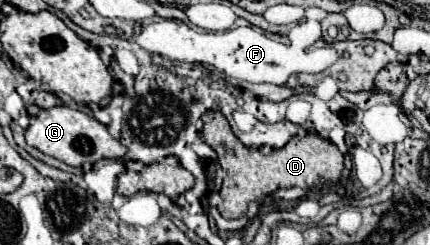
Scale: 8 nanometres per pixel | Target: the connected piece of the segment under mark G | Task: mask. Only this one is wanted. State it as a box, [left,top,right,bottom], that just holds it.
[26,107,126,167]

